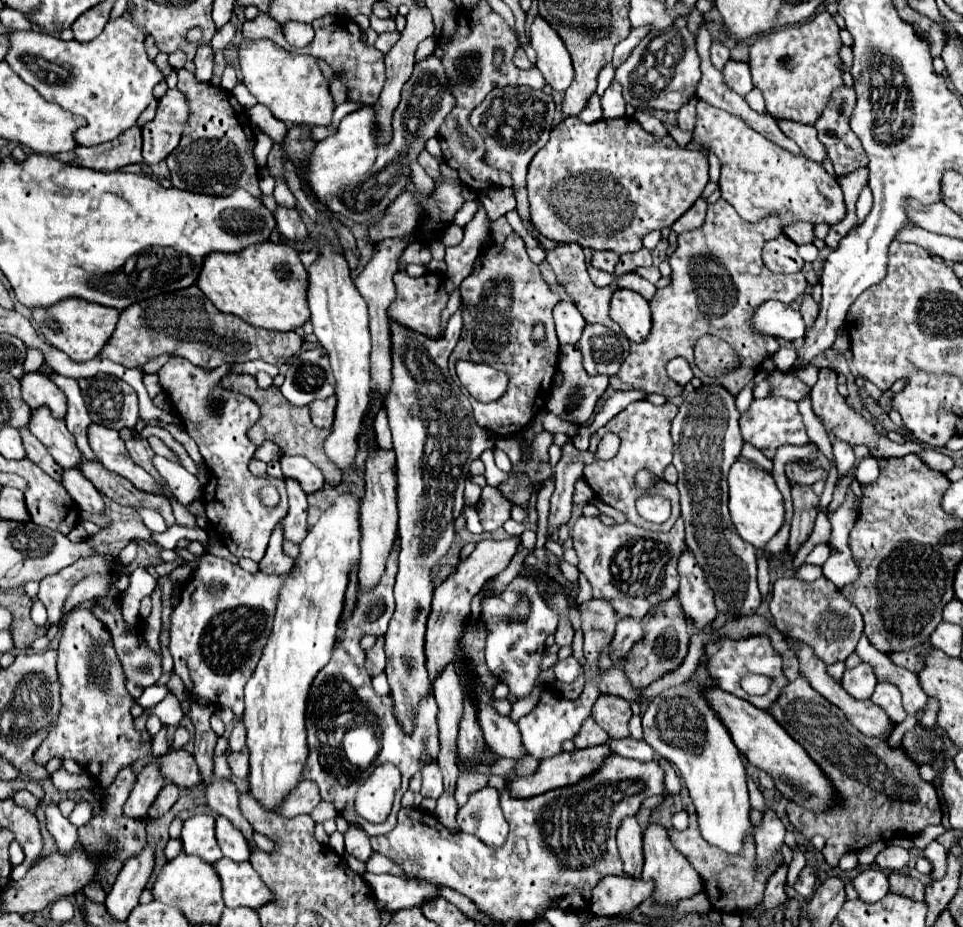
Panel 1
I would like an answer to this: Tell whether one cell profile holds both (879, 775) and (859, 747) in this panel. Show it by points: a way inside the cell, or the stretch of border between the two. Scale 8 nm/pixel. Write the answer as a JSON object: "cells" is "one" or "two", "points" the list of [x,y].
{"cells":"one","points":[[863,765]]}

